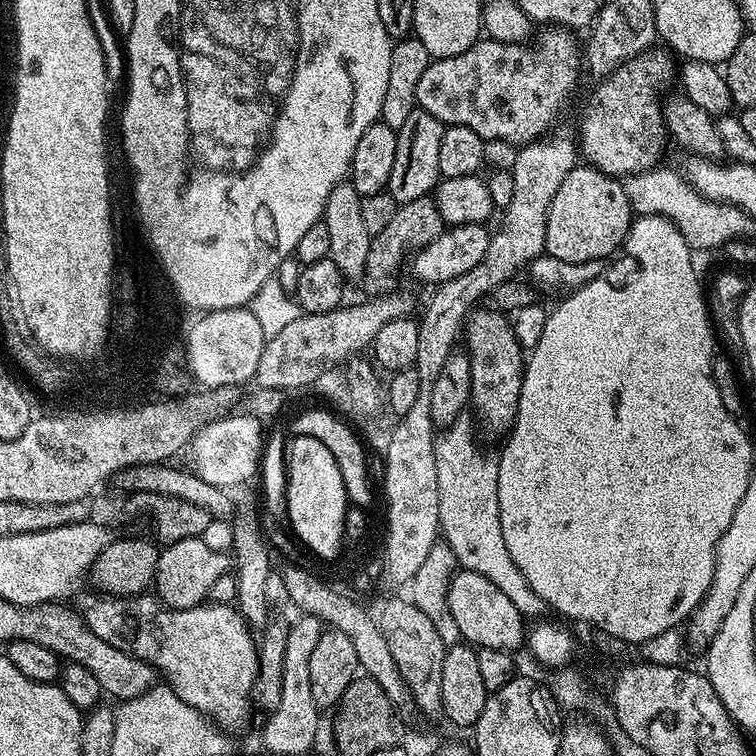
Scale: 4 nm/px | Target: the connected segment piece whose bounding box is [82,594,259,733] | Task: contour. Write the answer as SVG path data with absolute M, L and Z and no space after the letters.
M95 594L96 596L88 596L84 600L84 608L82 607L82 619L87 624L88 629L94 634L98 634L98 638L102 638L102 642L110 642L110 646L120 648L124 652L131 652L139 660L145 660L147 664L152 665L157 673L162 677L163 683L172 689L174 694L178 694L178 698L182 698L182 702L186 702L186 706L194 706L194 710L198 710L203 716L207 716L213 724L221 729L227 730L229 733L236 732L239 728L244 728L248 724L248 711L253 711L254 705L250 699L252 694L252 684L255 682L255 676L259 670L259 654L258 644L253 638L253 629L248 627L248 621L240 615L239 611L232 604L214 604L205 602L197 604L194 608L177 608L175 610L164 607L159 599L152 594L141 594L139 596L109 596L107 594Z

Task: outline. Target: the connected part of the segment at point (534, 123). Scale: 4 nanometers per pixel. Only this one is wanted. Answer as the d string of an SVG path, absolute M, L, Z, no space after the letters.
M548 26L545 27L544 33L540 37L537 35L536 48L528 48L527 43L522 44L507 44L504 41L493 40L491 38L481 38L476 43L470 46L470 50L462 50L462 54L452 55L450 58L432 60L424 74L422 74L421 81L418 82L417 93L415 95L417 107L426 110L428 114L434 115L445 126L454 124L458 126L466 126L470 130L474 130L483 140L505 140L517 146L532 143L533 140L540 139L553 127L552 124L556 120L556 115L564 108L564 103L572 96L572 91L576 88L576 71L582 68L582 52L576 49L576 36L575 31L569 30L566 27Z

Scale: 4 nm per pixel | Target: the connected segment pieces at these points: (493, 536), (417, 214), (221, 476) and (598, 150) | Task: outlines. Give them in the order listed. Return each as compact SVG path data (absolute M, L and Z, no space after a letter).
M467 418L455 420L447 425L436 437L434 462L438 466L438 518L440 519L439 535L443 543L448 544L456 556L456 563L465 572L482 574L486 582L494 582L514 606L525 614L545 611L546 605L534 590L530 590L530 582L522 575L522 570L514 566L514 558L510 558L510 550L506 550L506 538L502 538L502 522L498 506L498 460L495 455L487 456L476 441L476 432L472 429L473 421Z
M431 195L414 198L414 202L406 202L397 207L394 218L372 238L370 254L366 254L366 266L362 277L362 285L369 297L384 296L387 292L397 291L396 279L400 276L400 267L420 251L428 243L434 242L446 229L442 214L438 214L438 206Z
M234 412L205 424L192 436L186 448L192 460L191 469L210 485L218 485L225 490L252 478L254 480L259 473L266 437L262 426L264 424L261 419L243 412Z
M656 51L641 52L603 77L580 120L579 151L591 167L607 176L623 178L657 167L664 143L669 143L660 95L677 79L678 64L667 51Z

